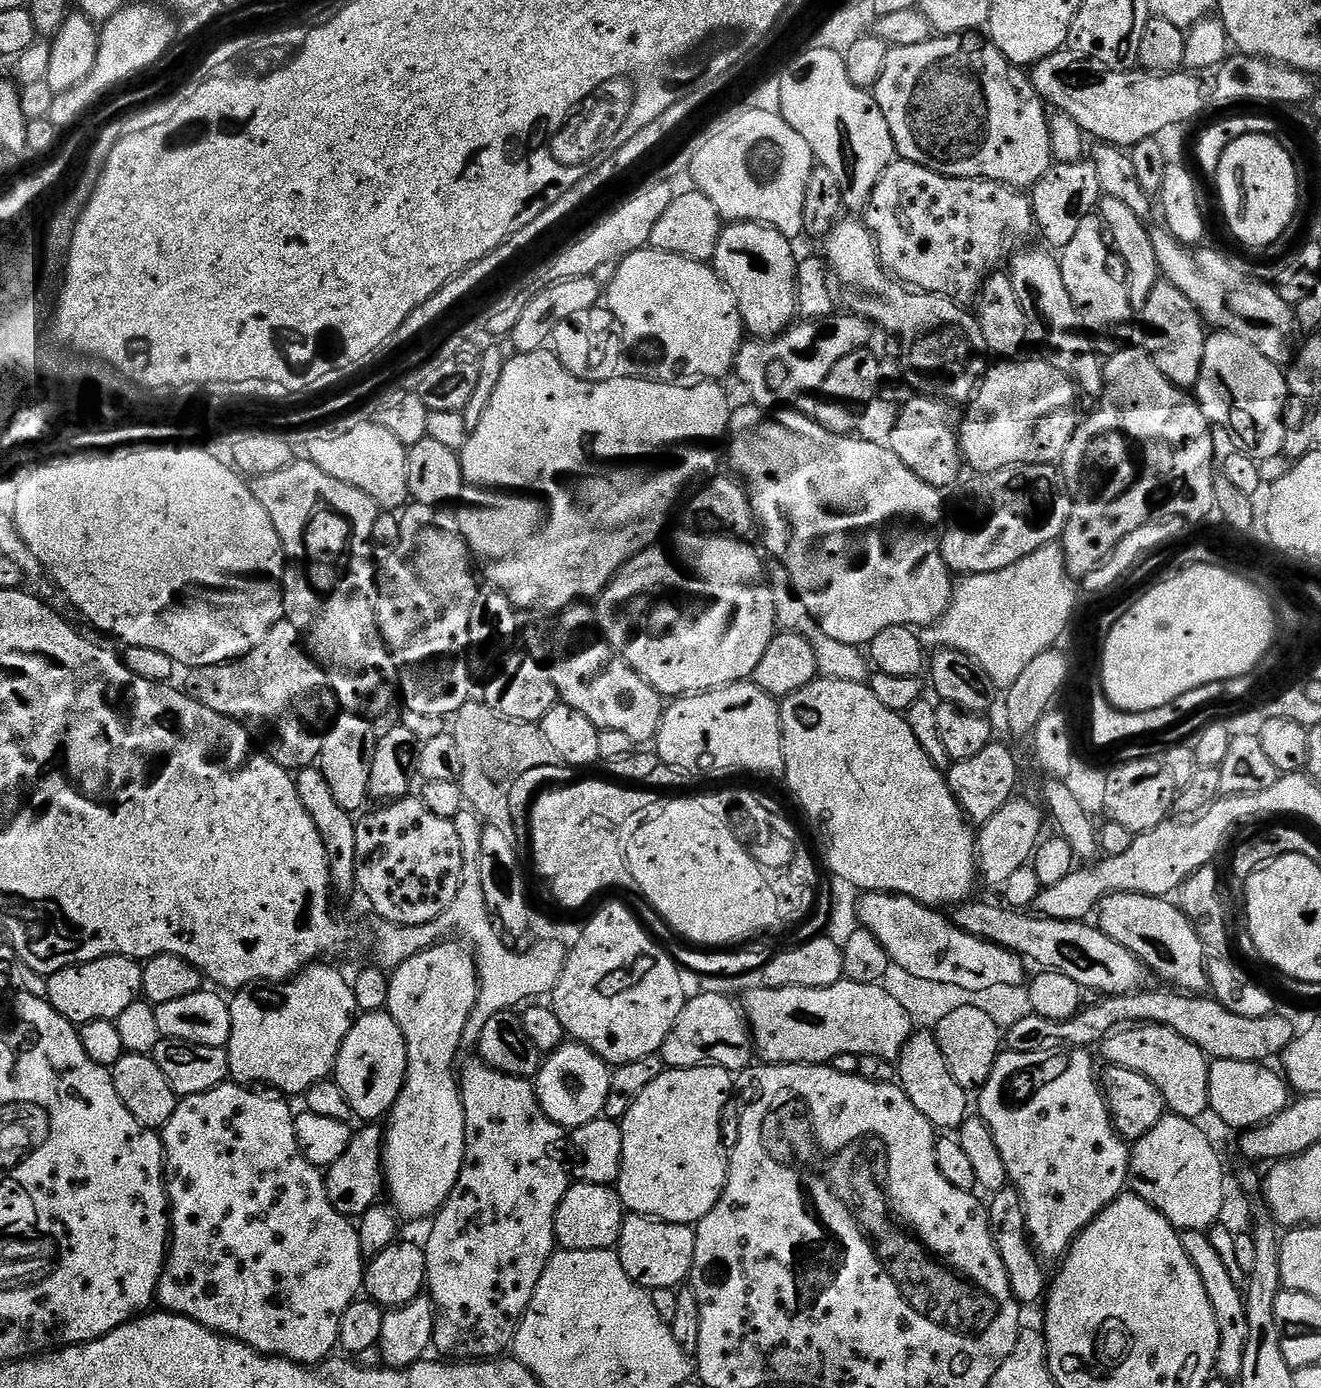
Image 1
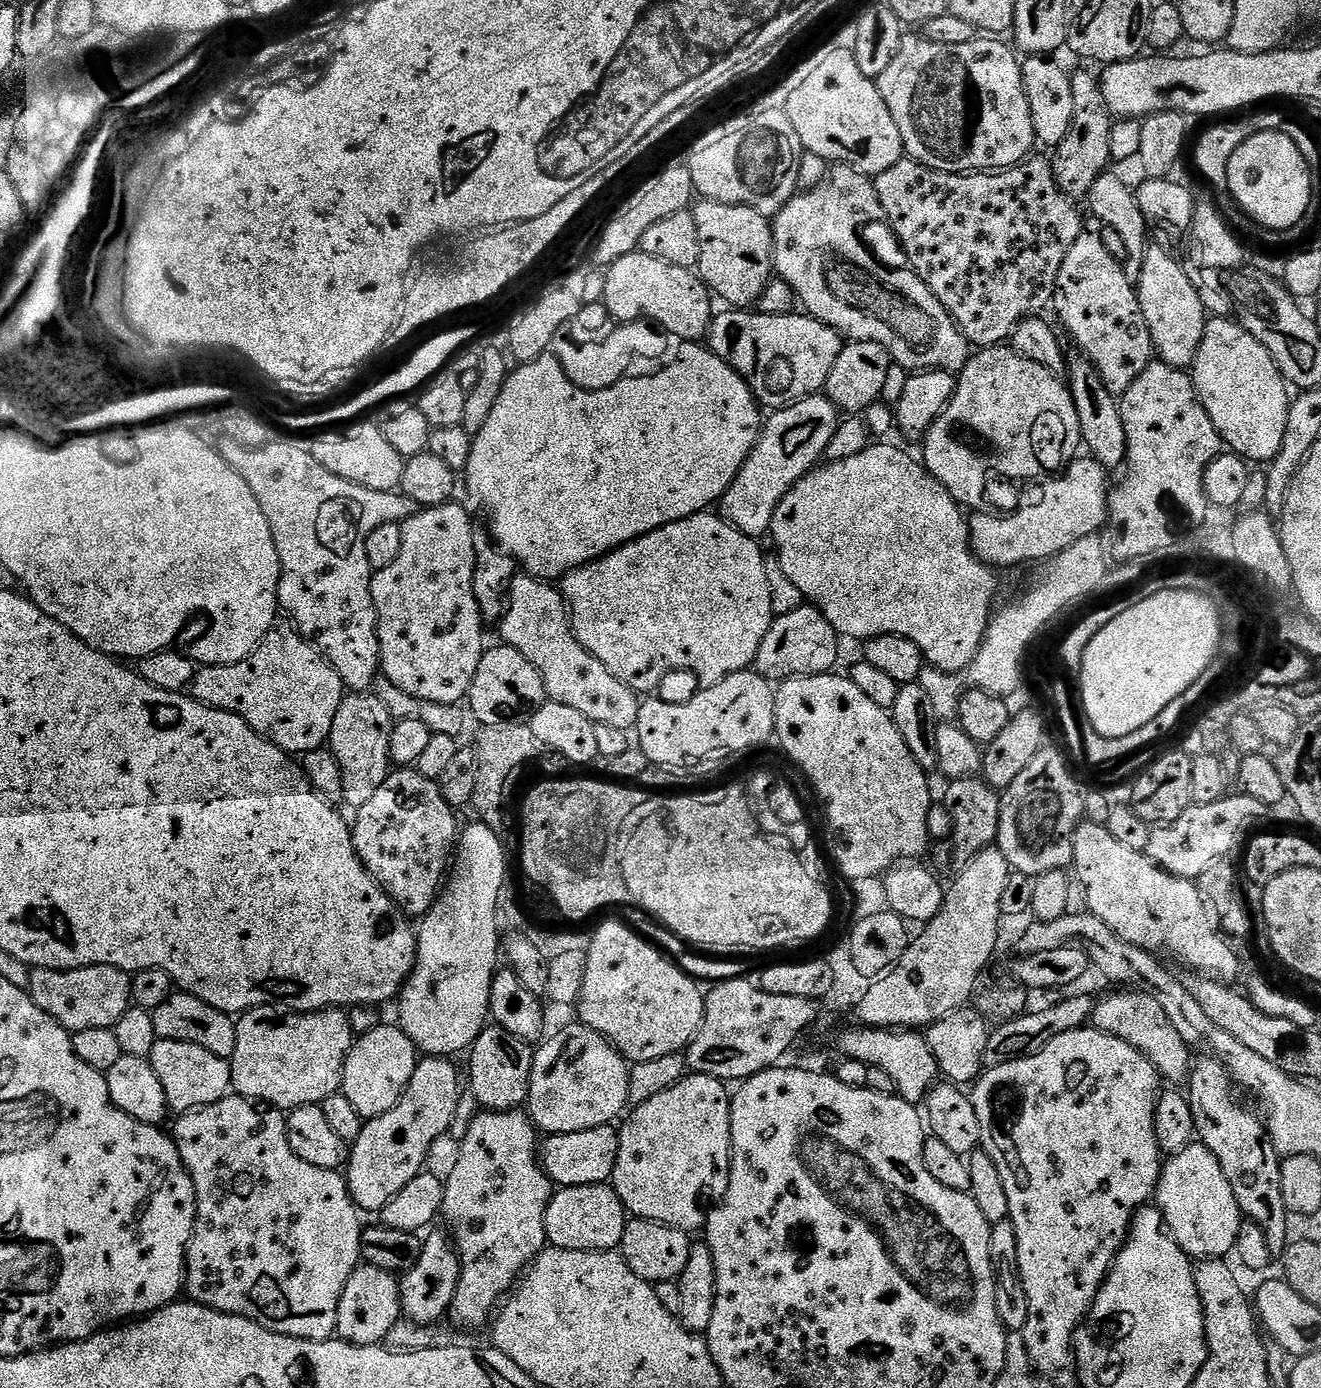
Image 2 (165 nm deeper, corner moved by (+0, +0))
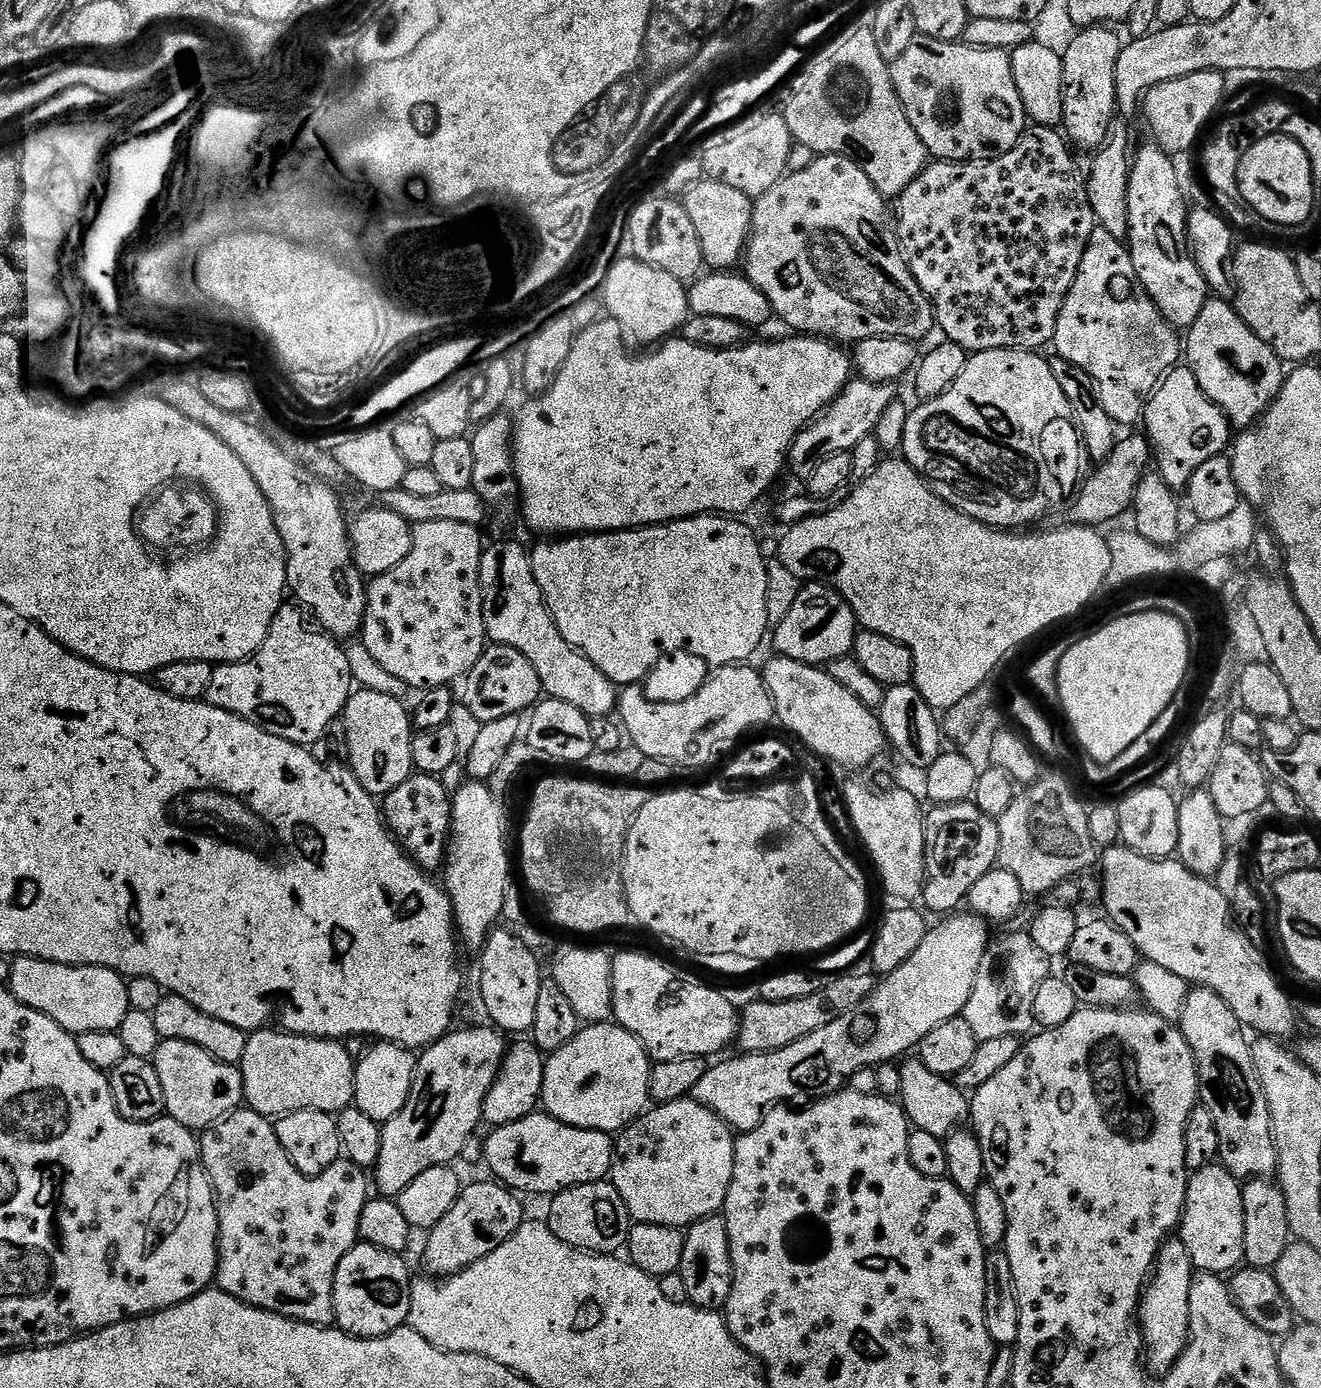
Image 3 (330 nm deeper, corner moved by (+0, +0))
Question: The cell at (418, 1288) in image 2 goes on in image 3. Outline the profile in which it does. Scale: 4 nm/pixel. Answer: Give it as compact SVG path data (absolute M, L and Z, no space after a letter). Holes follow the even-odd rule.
M480 1180L477 1184L465 1183L446 1218L442 1218L442 1222L438 1222L438 1226L427 1233L424 1268L428 1272L425 1273L436 1278L458 1274L463 1268L469 1268L474 1262L486 1258L486 1254L498 1250L502 1242L520 1229L526 1219L524 1204L520 1201L523 1199L513 1189L488 1180Z

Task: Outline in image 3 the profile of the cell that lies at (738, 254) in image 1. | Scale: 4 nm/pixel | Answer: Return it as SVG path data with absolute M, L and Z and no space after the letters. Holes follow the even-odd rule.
M701 178L685 190L682 203L698 234L705 265L712 270L735 269L745 255L748 235L752 232L753 197L742 194L742 190L734 190L734 186L726 186L721 180Z

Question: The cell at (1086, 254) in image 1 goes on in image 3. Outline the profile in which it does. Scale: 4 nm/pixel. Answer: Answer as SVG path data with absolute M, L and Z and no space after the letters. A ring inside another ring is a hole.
M1096 227L1086 246L1086 254L1082 254L1082 266L1078 266L1074 286L1070 286L1070 294L1058 314L1055 355L1086 370L1086 374L1094 378L1098 386L1098 398L1106 414L1110 414L1118 426L1124 426L1135 420L1137 423L1143 417L1144 405L1149 396L1156 391L1164 376L1181 363L1182 340L1176 336L1179 336L1177 329L1168 324L1166 318L1162 318L1150 294L1146 294L1146 290L1140 287L1127 243L1114 238L1114 234L1106 234L1104 228Z

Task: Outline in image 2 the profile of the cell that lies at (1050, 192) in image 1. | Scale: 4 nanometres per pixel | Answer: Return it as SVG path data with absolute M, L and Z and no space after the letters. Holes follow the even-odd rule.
M1080 67L1084 68L1071 73L1074 90L1074 122L1070 122L1070 134L1062 138L1062 142L1050 156L1058 186L1067 196L1073 198L1087 197L1096 179L1109 171L1113 163L1110 154L1110 134L1114 117L1106 106L1104 95L1100 92L1100 76L1088 69L1091 67Z

